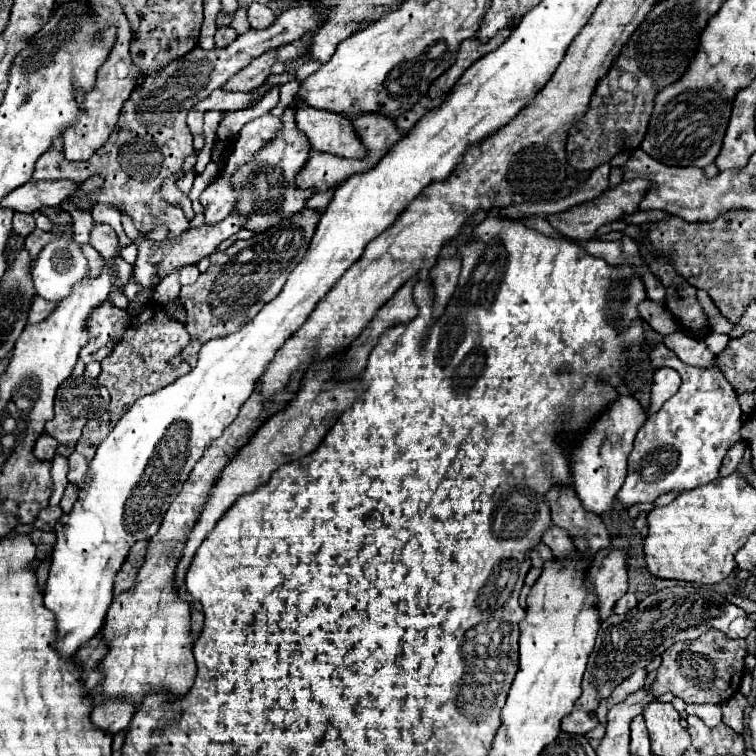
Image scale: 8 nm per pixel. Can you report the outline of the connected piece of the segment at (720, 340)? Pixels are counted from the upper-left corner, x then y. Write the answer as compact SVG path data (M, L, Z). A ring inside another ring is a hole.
M709 334L709 336L705 338L705 344L707 344L707 348L709 348L713 354L719 354L721 350L725 350L727 342L729 342L729 336L727 336L727 334Z

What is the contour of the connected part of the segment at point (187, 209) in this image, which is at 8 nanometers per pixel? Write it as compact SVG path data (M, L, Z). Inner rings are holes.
M177 172L177 174L169 176L169 178L163 182L163 186L161 186L161 196L163 196L163 200L171 202L173 206L179 206L179 208L185 212L185 216L191 220L191 218L195 216L195 212L193 212L193 208L191 208L191 200L177 188L177 180L179 180L181 176L183 176L183 172Z

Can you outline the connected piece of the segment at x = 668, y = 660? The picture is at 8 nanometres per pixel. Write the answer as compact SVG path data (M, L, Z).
M725 634L713 638L697 638L693 642L677 642L661 656L663 662L657 670L657 678L651 684L653 694L659 698L665 692L675 694L685 704L723 704L741 686L741 674L747 656L747 640L731 640Z

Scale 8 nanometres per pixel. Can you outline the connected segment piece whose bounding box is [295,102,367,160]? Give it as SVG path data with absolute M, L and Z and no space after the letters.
M303 102L299 104L301 106L295 110L297 126L307 134L315 150L357 160L363 160L367 156L367 148L361 146L363 142L353 130L349 118L325 110L315 110Z

